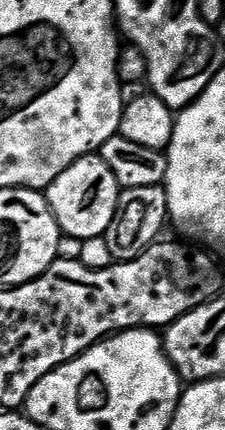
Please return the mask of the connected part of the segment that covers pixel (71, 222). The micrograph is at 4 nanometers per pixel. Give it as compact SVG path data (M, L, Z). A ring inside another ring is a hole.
M89 155L66 167L66 171L48 185L46 196L54 219L60 224L61 234L85 241L107 234L114 211L118 211L121 192L118 179L114 179L114 171L106 167L99 155Z

